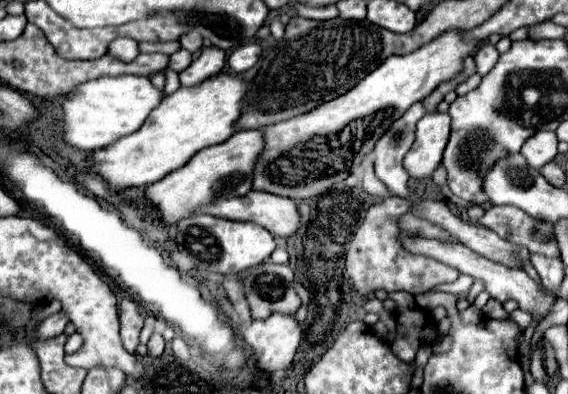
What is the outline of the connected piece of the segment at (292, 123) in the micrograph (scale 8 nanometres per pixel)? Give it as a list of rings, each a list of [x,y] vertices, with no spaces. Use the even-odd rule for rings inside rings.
[[[446,31],[438,39],[430,41],[428,45],[422,45],[420,49],[408,55],[388,57],[380,67],[376,67],[376,71],[368,73],[348,93],[328,103],[322,103],[320,107],[304,115],[298,115],[296,119],[286,119],[276,125],[264,127],[262,129],[264,149],[258,155],[252,171],[252,189],[276,193],[280,197],[290,197],[298,201],[322,195],[324,191],[334,187],[328,175],[320,175],[320,179],[304,179],[304,183],[284,183],[284,179],[276,175],[276,163],[280,163],[280,159],[284,159],[284,155],[292,151],[292,147],[300,147],[300,143],[312,143],[312,139],[332,139],[332,147],[336,147],[336,159],[340,159],[340,167],[344,167],[344,171],[350,173],[354,165],[360,165],[362,153],[374,149],[376,141],[394,123],[394,119],[400,119],[406,113],[406,109],[428,97],[442,81],[448,81],[456,73],[460,73],[462,59],[470,55],[476,47],[478,41],[464,41],[464,33]],[[348,125],[350,125],[350,139],[342,141],[340,133]]]

